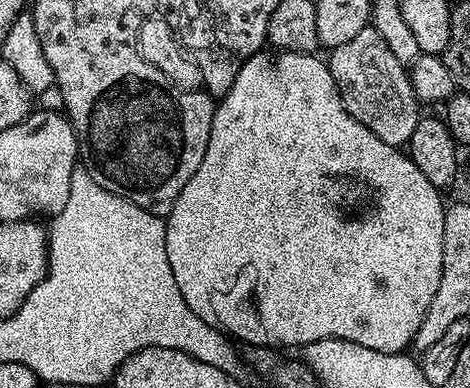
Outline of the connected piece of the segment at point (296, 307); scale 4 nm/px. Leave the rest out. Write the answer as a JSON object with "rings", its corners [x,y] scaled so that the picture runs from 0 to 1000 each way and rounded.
{"rings":[[[630,131],[577,137],[585,142],[564,139],[543,139],[534,152],[521,157],[513,188],[504,188],[504,209],[496,209],[496,229],[487,229],[487,240],[460,263],[457,299],[453,302],[453,322],[449,325],[445,374],[436,384],[436,405],[428,405],[428,425],[419,425],[419,446],[411,446],[411,456],[402,456],[394,487],[385,487],[377,518],[364,531],[362,549],[351,559],[355,580],[351,642],[360,662],[360,693],[368,704],[368,724],[377,724],[377,745],[385,745],[385,765],[394,765],[394,786],[402,786],[402,796],[419,804],[436,830],[472,848],[485,866],[498,869],[502,876],[519,874],[519,887],[538,894],[591,889],[596,897],[630,894],[630,899],[643,899],[666,879],[732,874],[734,879],[751,879],[760,889],[777,889],[777,899],[802,899],[811,910],[864,907],[883,881],[887,848],[896,848],[896,827],[904,817],[904,807],[913,796],[913,786],[921,776],[921,765],[930,755],[934,727],[938,724],[938,683],[943,680],[943,546],[947,541],[947,521],[943,523],[940,508],[934,505],[940,503],[936,485],[923,482],[904,456],[904,446],[896,446],[896,436],[887,436],[887,425],[874,412],[872,397],[860,394],[851,381],[828,374],[819,363],[811,363],[811,353],[802,353],[802,343],[777,332],[777,322],[768,322],[768,312],[760,312],[738,289],[721,247],[717,219],[704,196],[702,170],[689,155],[685,162],[677,152],[681,147],[677,139],[643,142]]]}

